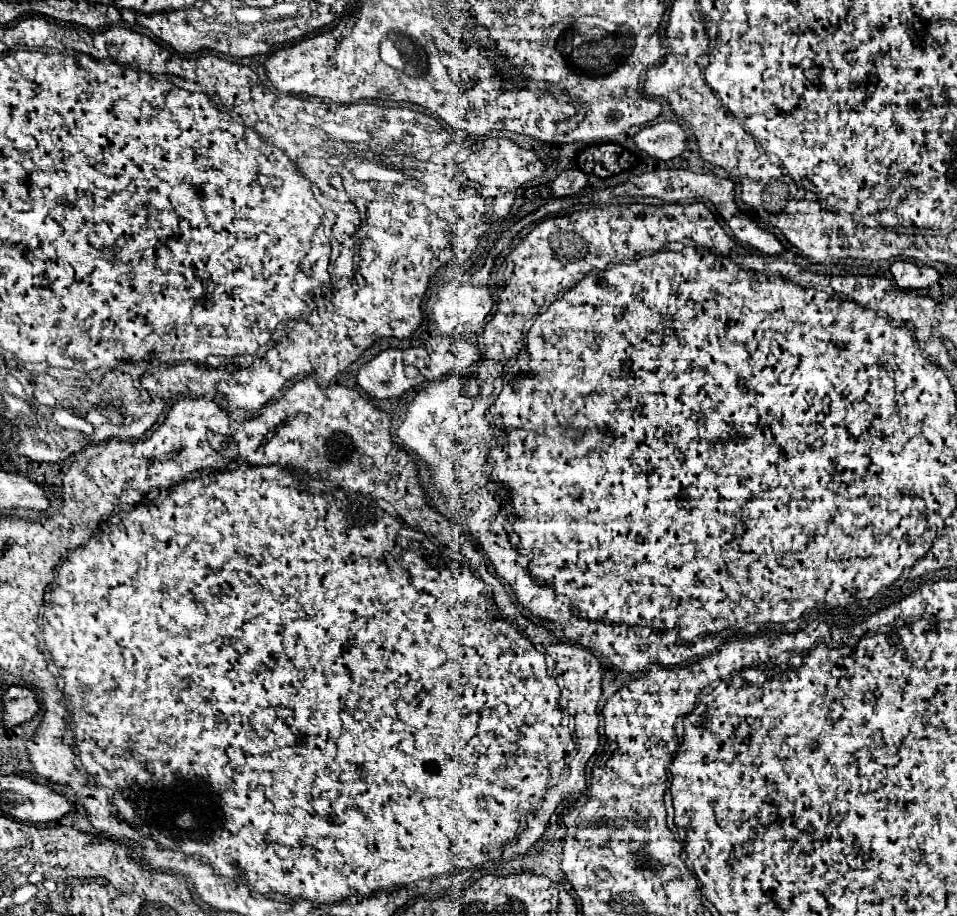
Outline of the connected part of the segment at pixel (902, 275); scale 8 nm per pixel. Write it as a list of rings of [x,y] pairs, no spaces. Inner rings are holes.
[[[907,260],[891,264],[891,274],[899,288],[927,288],[939,280],[939,272],[931,266],[917,266]]]

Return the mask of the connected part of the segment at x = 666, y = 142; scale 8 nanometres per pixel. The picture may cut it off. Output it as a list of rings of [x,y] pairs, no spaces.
[[[657,122],[641,128],[633,142],[635,146],[655,160],[671,160],[685,150],[685,132],[675,122]]]

